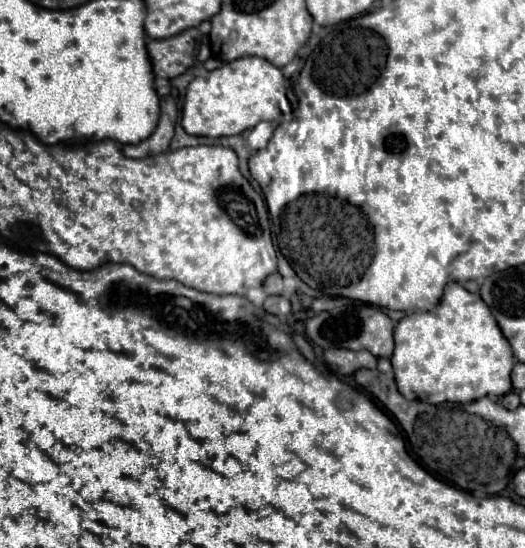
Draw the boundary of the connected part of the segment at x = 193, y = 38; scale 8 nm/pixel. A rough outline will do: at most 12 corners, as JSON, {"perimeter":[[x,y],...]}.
{"perimeter":[[197,28],[147,40],[155,76],[171,80],[195,60]]}

